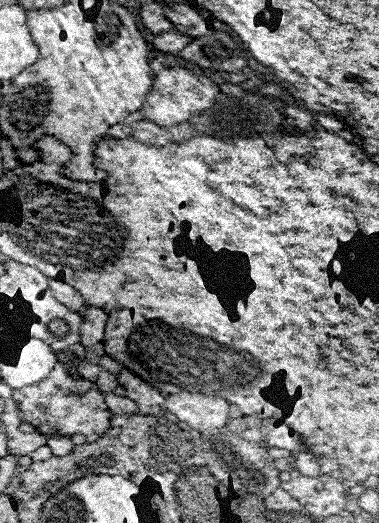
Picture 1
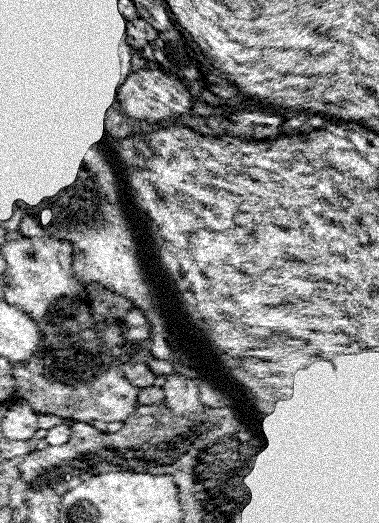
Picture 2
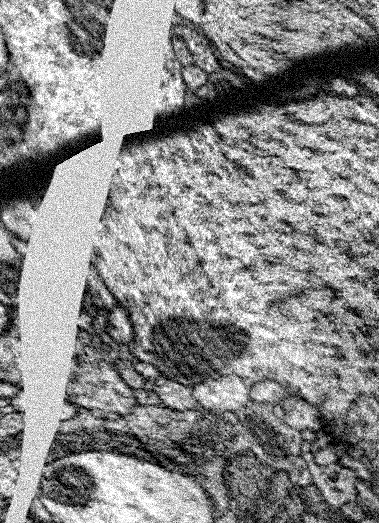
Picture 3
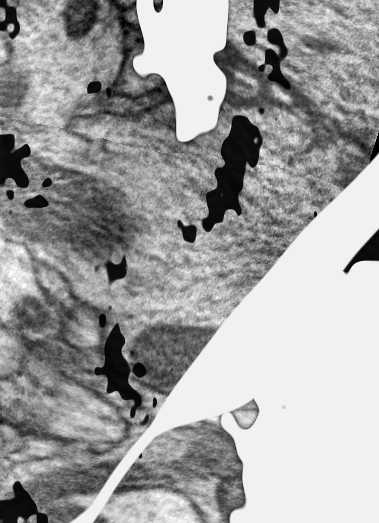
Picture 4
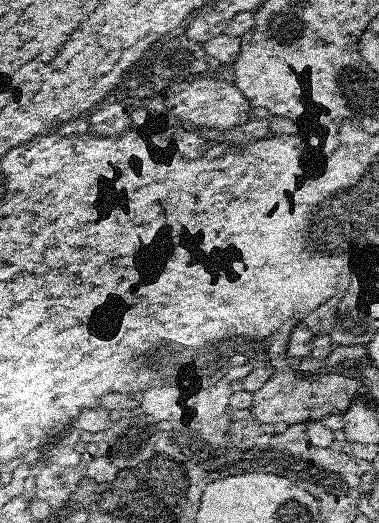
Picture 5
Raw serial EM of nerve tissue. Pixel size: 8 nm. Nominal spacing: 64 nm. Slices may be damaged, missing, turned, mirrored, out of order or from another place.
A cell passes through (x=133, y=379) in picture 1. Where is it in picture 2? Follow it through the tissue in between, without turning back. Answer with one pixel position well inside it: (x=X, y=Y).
(x=182, y=395)

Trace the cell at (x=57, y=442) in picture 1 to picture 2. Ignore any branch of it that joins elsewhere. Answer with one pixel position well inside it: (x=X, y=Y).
(x=57, y=436)

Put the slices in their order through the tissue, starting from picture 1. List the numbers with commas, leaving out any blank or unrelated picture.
1, 4, 3, 5, 2

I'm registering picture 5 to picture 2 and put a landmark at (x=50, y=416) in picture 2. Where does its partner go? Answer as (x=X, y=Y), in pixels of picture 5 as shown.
(x=328, y=416)

